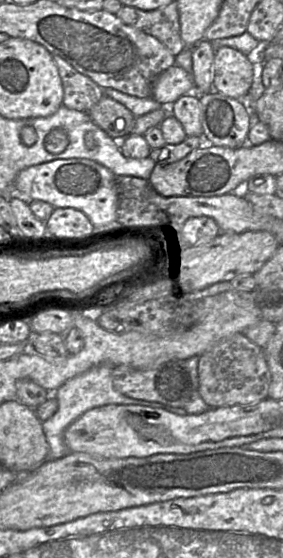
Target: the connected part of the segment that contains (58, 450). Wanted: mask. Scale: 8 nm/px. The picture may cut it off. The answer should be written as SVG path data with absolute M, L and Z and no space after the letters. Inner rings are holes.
M100 364L87 370L86 372L77 375L62 386L60 386L55 392L51 392L57 401L58 409L53 416L46 421L42 422L43 432L46 440L49 444L49 457L48 459L59 459L70 453L70 450L64 442L64 432L69 425L82 416L88 410L96 407L105 406L109 404L115 405L140 405L151 408L158 408L167 412L173 411L175 413L184 414L186 411L184 408L172 407L157 402L149 402L146 400L139 400L127 397L113 387L112 383L112 370L114 366L110 364Z

